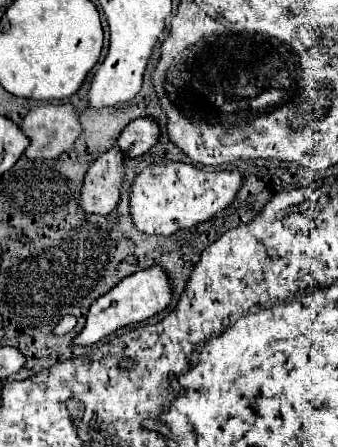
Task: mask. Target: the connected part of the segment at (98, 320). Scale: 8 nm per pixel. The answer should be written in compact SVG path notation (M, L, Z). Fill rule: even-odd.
M152 266L152 268L140 270L140 272L132 274L132 276L126 276L110 292L102 294L90 306L86 324L84 324L82 332L72 340L72 346L92 346L98 340L102 340L104 336L110 336L110 334L114 334L116 330L120 330L124 326L144 322L150 316L162 312L168 306L170 298L172 298L172 288L170 288L168 276L166 276L166 272L162 272L162 268Z

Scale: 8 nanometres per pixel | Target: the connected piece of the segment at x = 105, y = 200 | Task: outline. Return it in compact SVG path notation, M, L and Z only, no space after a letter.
M114 146L102 154L86 172L78 206L86 214L110 214L120 198L124 178L124 154Z

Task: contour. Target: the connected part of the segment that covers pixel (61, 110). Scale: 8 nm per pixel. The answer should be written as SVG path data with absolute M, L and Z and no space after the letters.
M42 104L24 116L20 130L30 140L24 158L46 160L58 158L72 148L80 136L80 122L70 104Z

